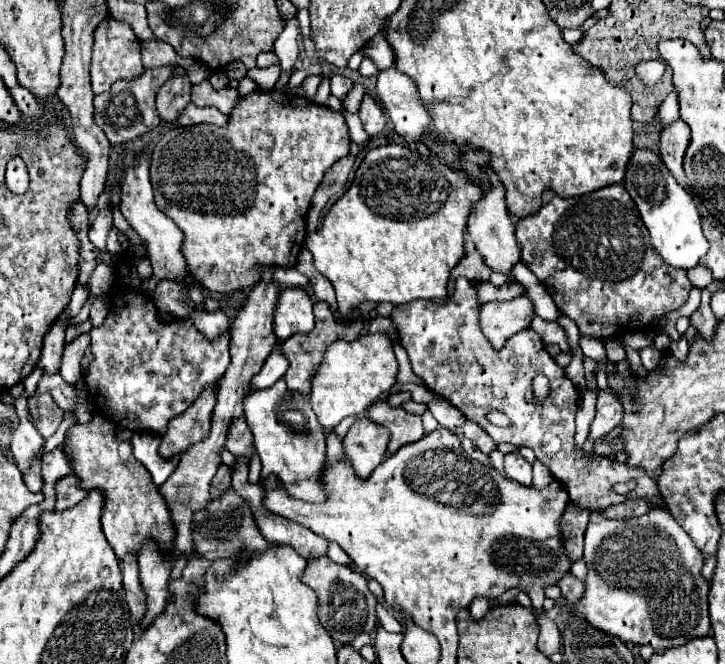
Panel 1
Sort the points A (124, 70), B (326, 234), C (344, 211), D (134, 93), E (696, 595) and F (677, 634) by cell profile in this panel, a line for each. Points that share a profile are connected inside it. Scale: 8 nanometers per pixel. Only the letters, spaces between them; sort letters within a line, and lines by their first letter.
A
B C
D
E F

